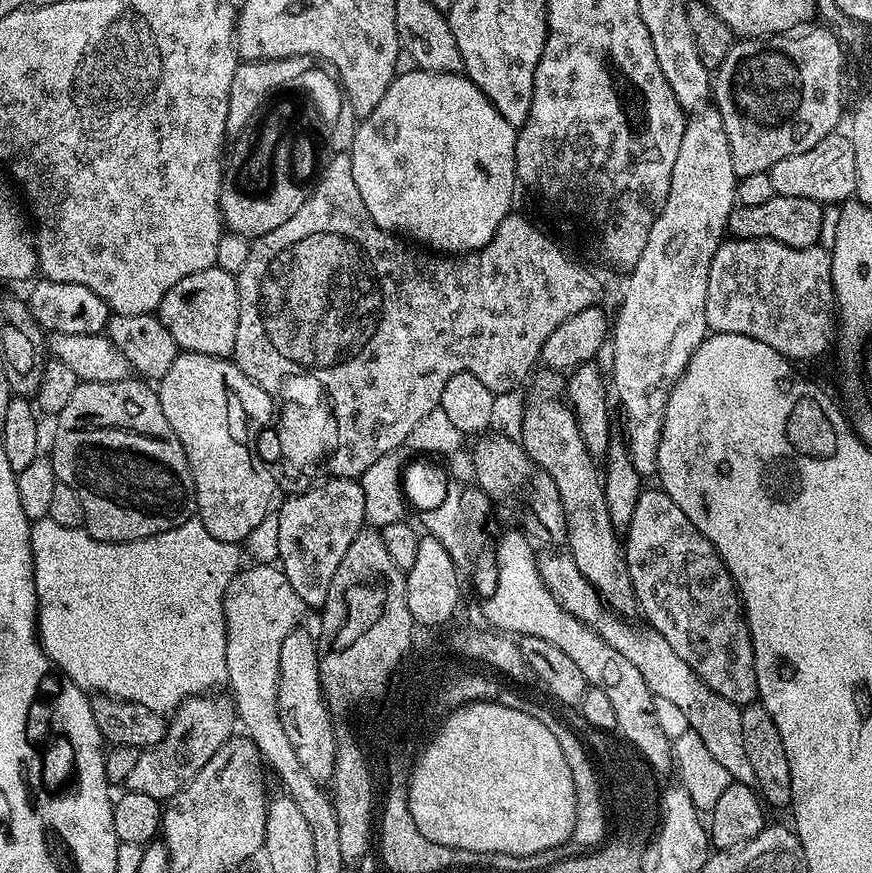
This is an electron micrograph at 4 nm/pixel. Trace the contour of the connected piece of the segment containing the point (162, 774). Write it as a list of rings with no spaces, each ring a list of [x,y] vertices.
[[[216,694],[190,696],[171,713],[162,740],[154,747],[141,751],[134,771],[126,781],[131,791],[150,794],[150,798],[167,802],[199,774],[202,766],[206,766],[206,762],[214,758],[222,745],[232,739],[238,724],[235,707],[227,695],[212,695]]]

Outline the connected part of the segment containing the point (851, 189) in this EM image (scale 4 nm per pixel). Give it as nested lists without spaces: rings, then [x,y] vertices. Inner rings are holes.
[[[840,135],[822,138],[818,146],[810,146],[810,150],[794,154],[794,158],[782,158],[782,162],[774,165],[771,173],[776,194],[790,198],[810,198],[825,206],[851,201],[856,196],[854,146],[847,135]]]

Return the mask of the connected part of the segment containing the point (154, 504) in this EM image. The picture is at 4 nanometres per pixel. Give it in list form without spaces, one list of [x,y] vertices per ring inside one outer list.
[[[129,378],[118,382],[77,383],[70,402],[66,402],[66,410],[62,410],[60,415],[55,417],[54,424],[56,424],[56,437],[52,440],[52,452],[50,451],[54,474],[59,483],[70,486],[70,490],[78,494],[84,511],[84,528],[95,540],[108,540],[111,544],[125,544],[128,540],[141,540],[150,538],[154,534],[162,534],[166,530],[174,530],[196,516],[194,478],[184,453],[184,447],[182,442],[178,442],[178,434],[170,430],[170,422],[166,422],[166,414],[162,414],[160,393],[151,383],[140,378]]]

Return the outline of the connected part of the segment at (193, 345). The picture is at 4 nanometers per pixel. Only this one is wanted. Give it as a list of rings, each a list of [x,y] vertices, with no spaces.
[[[215,266],[182,278],[174,290],[164,295],[158,309],[160,321],[170,330],[177,349],[225,358],[232,356],[236,336],[242,330],[238,326],[239,313],[236,277]]]

